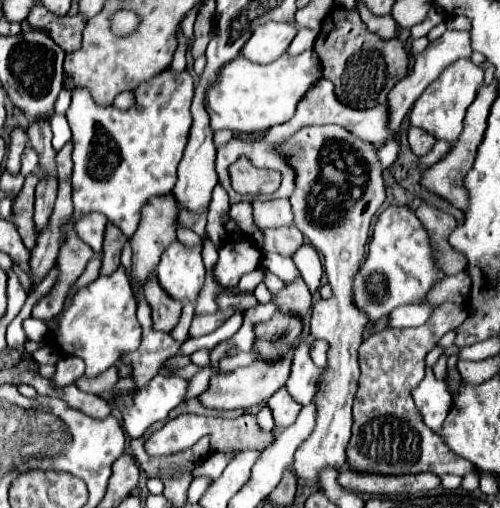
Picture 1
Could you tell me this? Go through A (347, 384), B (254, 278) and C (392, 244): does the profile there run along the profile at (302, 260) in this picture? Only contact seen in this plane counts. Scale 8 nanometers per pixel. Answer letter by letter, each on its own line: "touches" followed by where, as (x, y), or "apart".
A: touches (320, 256)
B: apart
C: apart

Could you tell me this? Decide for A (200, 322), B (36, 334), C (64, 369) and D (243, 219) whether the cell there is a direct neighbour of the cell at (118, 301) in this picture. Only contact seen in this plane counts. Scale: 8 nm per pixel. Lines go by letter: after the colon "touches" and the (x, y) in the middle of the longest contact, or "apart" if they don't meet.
A: apart
B: touches (46, 329)
C: touches (78, 357)
D: apart

